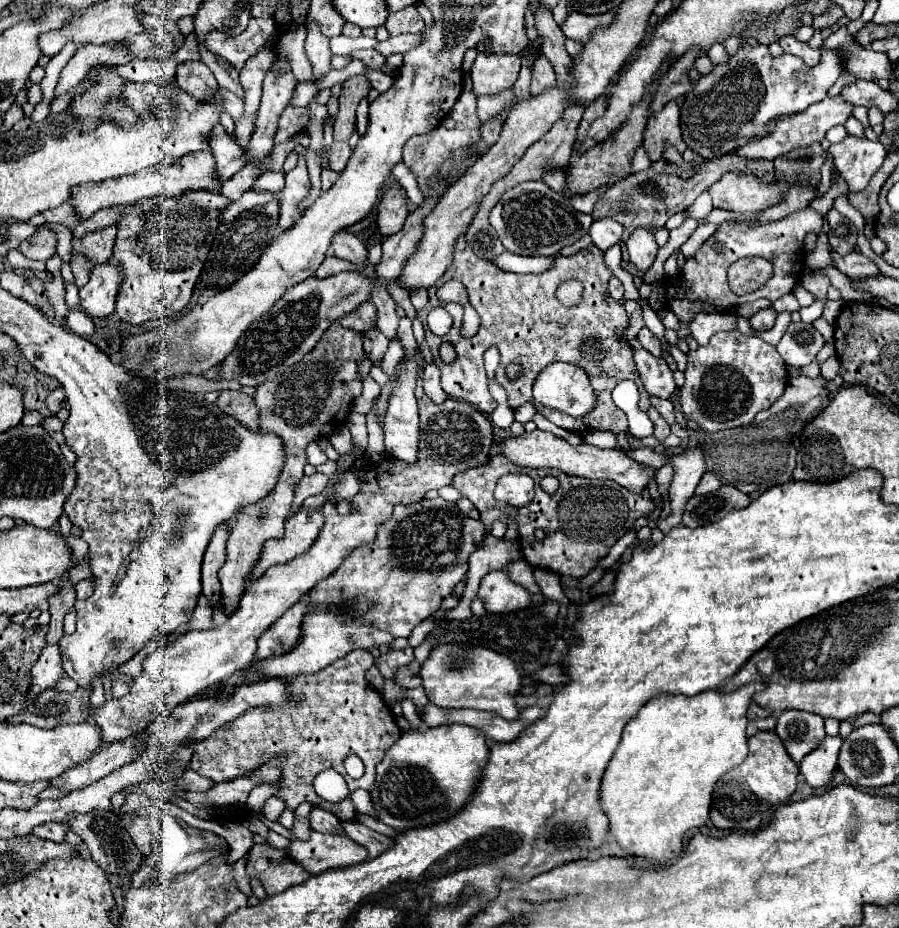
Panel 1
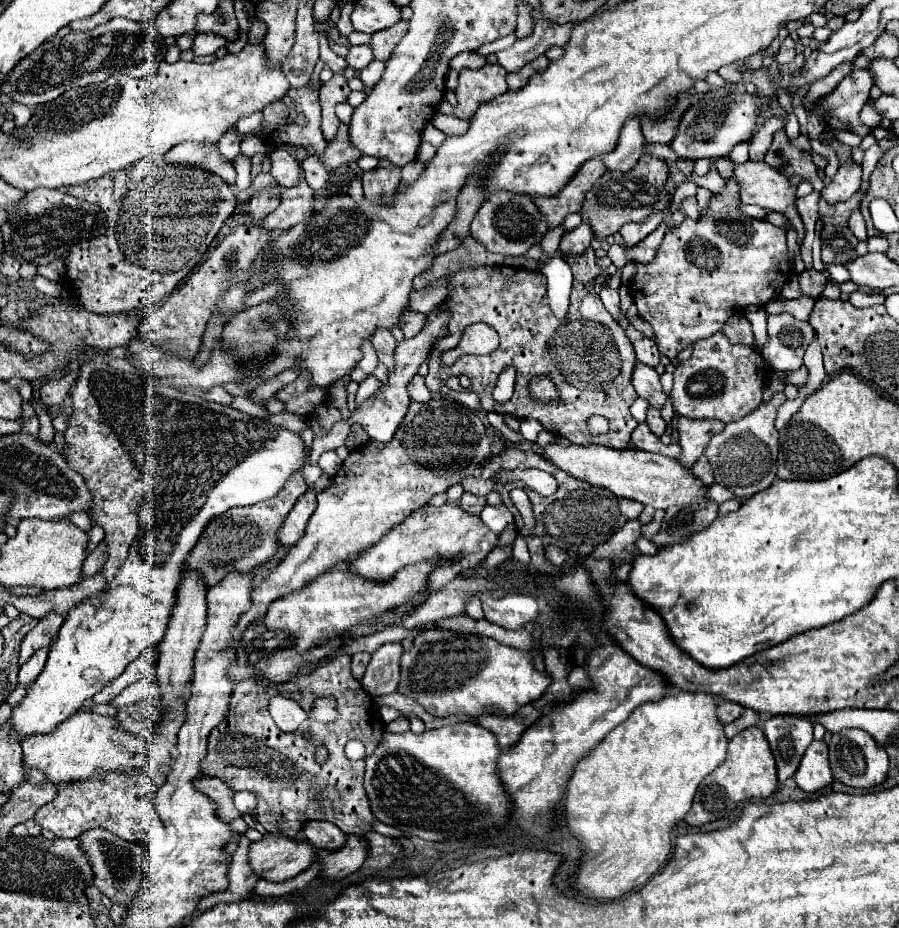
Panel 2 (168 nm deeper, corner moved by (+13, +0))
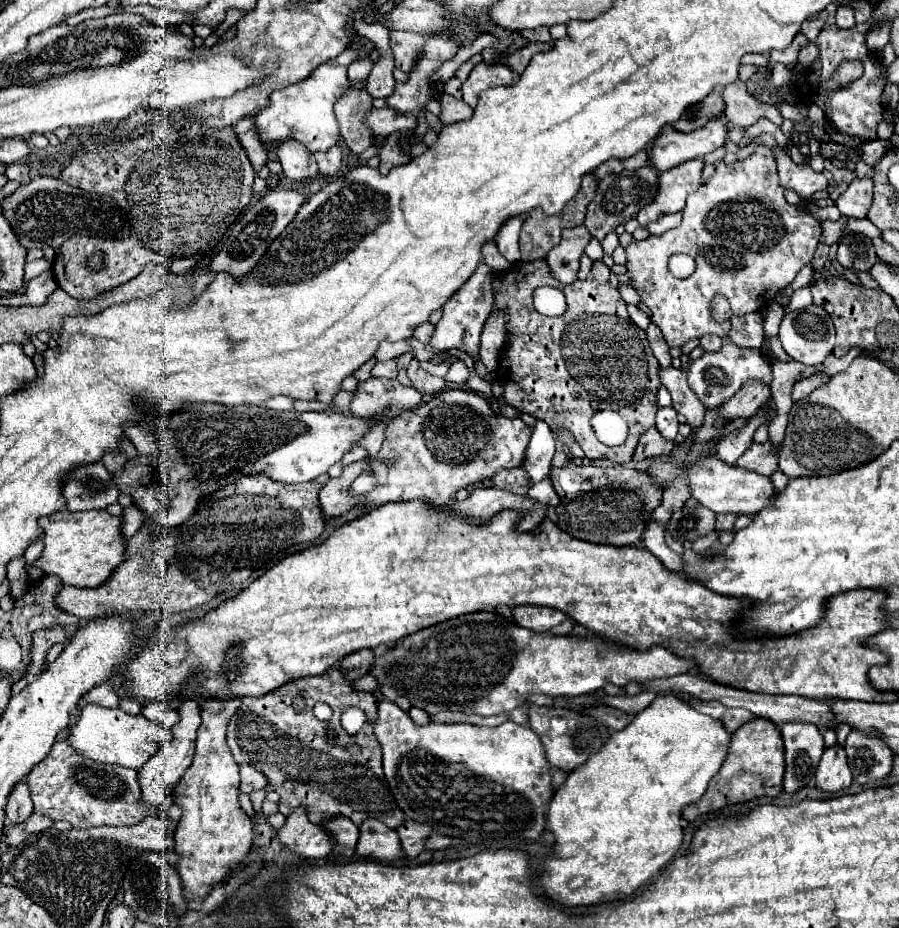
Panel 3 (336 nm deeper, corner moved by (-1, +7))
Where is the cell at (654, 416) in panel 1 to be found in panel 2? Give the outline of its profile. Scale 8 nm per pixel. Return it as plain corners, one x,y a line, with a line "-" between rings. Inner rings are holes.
641,422
635,430
633,430
633,436
631,436
631,446
637,448
637,450
645,450
645,452
655,452
655,454
663,454
663,456
671,456
671,458
677,458
679,456
679,444
673,442
673,444
663,444
649,428
647,422

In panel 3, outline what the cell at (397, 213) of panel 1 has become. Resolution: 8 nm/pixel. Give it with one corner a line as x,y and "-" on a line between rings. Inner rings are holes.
415,129
395,131
395,133
391,133
391,135
387,137
385,147
381,149
379,171
381,171
383,175
387,175
393,167
409,163
411,159
419,157
425,149
427,149
427,145
421,141
421,137
417,137

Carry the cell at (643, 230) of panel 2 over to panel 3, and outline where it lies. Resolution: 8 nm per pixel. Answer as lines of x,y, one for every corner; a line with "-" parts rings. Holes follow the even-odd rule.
691,159
685,161
665,173
659,175
659,191
653,199
651,205
645,205
637,221
639,225
647,225
651,221
657,221
665,213
677,213
685,207
685,199
689,193
695,193
701,185
701,171
703,171
703,161
701,159

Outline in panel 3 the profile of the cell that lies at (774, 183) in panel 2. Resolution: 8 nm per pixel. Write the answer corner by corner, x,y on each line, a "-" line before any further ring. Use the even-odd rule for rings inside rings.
775,149
777,157
777,169
779,179
785,189
795,189
801,199
811,199
815,191
825,191
829,187
829,181
823,173
817,173
811,169
811,165
797,165
787,151

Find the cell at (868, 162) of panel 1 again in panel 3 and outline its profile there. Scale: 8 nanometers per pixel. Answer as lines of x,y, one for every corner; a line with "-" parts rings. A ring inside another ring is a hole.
855,179
847,191
835,201
841,215
851,219
865,219
873,201
873,181
871,179

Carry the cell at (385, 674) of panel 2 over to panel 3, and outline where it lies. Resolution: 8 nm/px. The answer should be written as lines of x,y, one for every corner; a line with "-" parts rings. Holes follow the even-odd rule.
363,675
361,679
357,679
353,683
353,687
355,687
355,691
369,691
369,693
373,693
377,689
377,679
373,675

